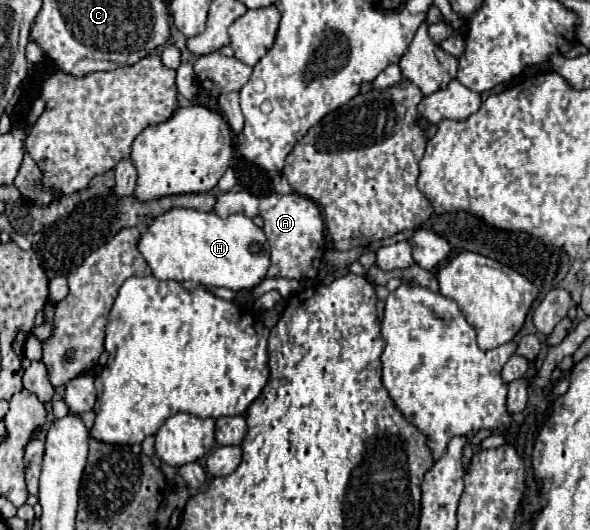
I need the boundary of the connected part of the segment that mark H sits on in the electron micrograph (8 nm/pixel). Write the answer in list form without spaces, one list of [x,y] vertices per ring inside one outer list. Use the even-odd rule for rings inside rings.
[[[171,209],[159,215],[149,225],[147,235],[141,235],[139,251],[157,279],[191,281],[207,289],[227,287],[231,291],[259,285],[267,275],[271,255],[263,229],[249,217],[237,213],[223,219],[217,213],[201,213],[195,209]]]

